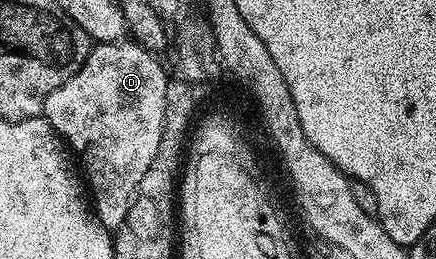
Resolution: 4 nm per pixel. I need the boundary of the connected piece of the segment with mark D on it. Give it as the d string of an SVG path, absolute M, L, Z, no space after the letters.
M134 41L96 42L81 69L43 99L42 118L73 152L81 171L83 166L94 213L112 233L125 221L137 185L161 145L169 75L155 59Z

